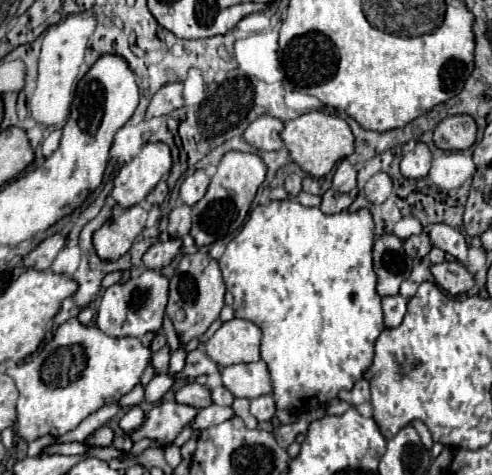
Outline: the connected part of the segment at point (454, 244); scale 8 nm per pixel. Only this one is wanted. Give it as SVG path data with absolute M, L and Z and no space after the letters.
M436 223L436 225L432 225L428 235L430 235L430 241L434 247L440 247L442 251L454 255L458 261L466 263L468 247L466 247L466 239L460 233L460 229L454 229L446 223Z

